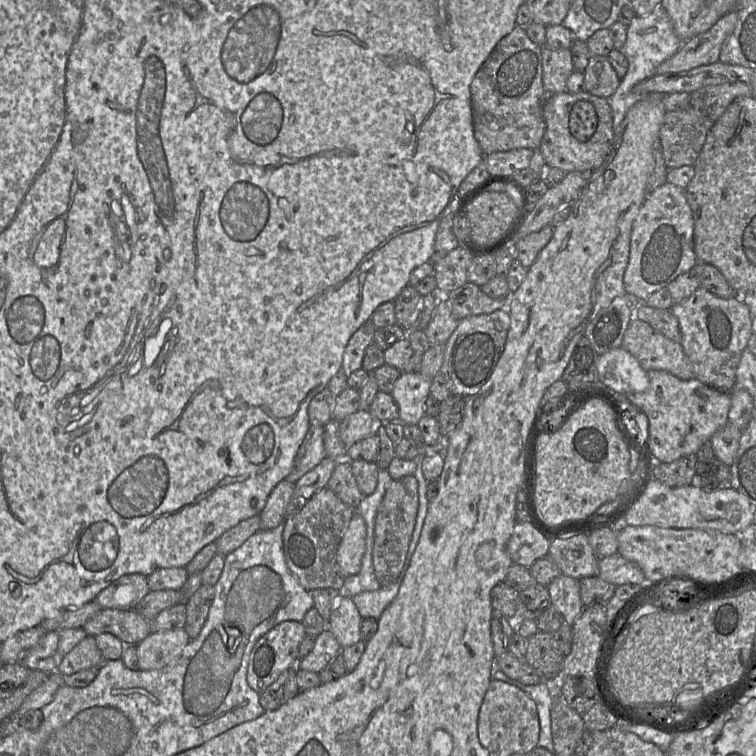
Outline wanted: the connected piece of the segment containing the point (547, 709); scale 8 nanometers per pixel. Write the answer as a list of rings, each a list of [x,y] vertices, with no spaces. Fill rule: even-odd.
[[[495,667],[493,679],[504,681],[514,685],[524,691],[537,705],[538,718],[540,722],[540,735],[538,746],[547,749],[554,753],[554,744],[551,732],[551,704],[556,684],[551,684],[547,681],[542,681],[535,685],[525,685],[518,680],[509,678],[500,669]]]

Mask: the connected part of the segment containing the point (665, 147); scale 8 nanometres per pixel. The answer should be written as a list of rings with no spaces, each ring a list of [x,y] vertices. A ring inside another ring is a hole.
[[[735,81],[713,86],[706,86],[690,93],[687,107],[675,111],[667,111],[660,128],[660,150],[665,166],[670,169],[694,165],[706,140],[710,128],[725,112],[734,99],[750,96],[750,86],[742,81]]]

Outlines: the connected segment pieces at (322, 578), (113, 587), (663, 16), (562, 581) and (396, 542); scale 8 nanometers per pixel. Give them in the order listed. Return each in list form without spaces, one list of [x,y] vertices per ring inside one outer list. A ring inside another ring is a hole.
[[[328,487],[313,494],[295,513],[288,515],[284,521],[283,552],[288,568],[300,585],[308,591],[331,587],[343,593],[345,577],[337,563],[337,550],[348,524],[355,514],[355,509],[342,502]]]
[[[126,574],[100,591],[94,601],[103,609],[136,609],[149,591],[146,575]]]
[[[661,2],[654,8],[654,10],[651,13],[644,16],[635,15],[635,17],[631,20],[630,24],[627,26],[627,39],[624,46],[622,47],[622,52],[628,59],[629,68],[626,75],[621,79],[620,85],[615,91],[615,93],[611,97],[607,98],[612,110],[613,126],[615,128],[615,132],[616,128],[618,128],[624,120],[628,110],[635,103],[643,99],[645,96],[648,96],[634,93],[634,86],[644,81],[645,79],[656,75],[657,67],[662,62],[673,56],[675,52],[679,49],[679,47],[682,45],[682,43],[683,40],[681,40],[675,34],[670,16],[668,15],[666,9],[661,5]]]
[[[561,575],[554,579],[547,588],[551,597],[551,605],[563,615],[567,624],[572,625],[584,610],[579,580]]]
[[[407,475],[400,479],[392,479],[377,509],[374,524],[372,563],[375,577],[381,586],[394,583],[403,569],[418,507],[418,481],[415,476]]]

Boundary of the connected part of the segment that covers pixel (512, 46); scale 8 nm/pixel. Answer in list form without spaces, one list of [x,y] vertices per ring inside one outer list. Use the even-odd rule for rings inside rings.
[[[516,25],[497,43],[471,81],[470,92],[474,136],[484,155],[520,148],[539,150],[546,129],[543,106],[548,94],[543,85],[542,47],[530,40],[525,27]]]

